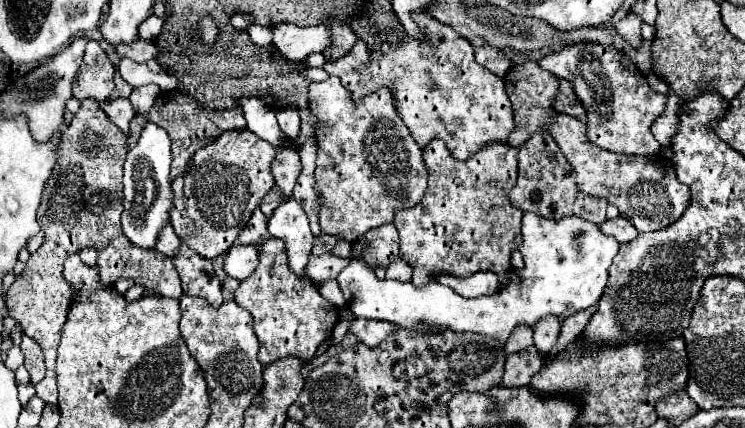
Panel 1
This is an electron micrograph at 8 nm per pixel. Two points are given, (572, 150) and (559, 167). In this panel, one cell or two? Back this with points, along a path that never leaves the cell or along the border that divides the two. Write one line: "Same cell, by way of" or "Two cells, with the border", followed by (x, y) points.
Two cells, with the border (548, 132), (555, 139), (563, 156), (565, 156), (573, 170), (575, 170), (577, 186), (585, 194), (598, 196), (605, 199), (608, 203)

